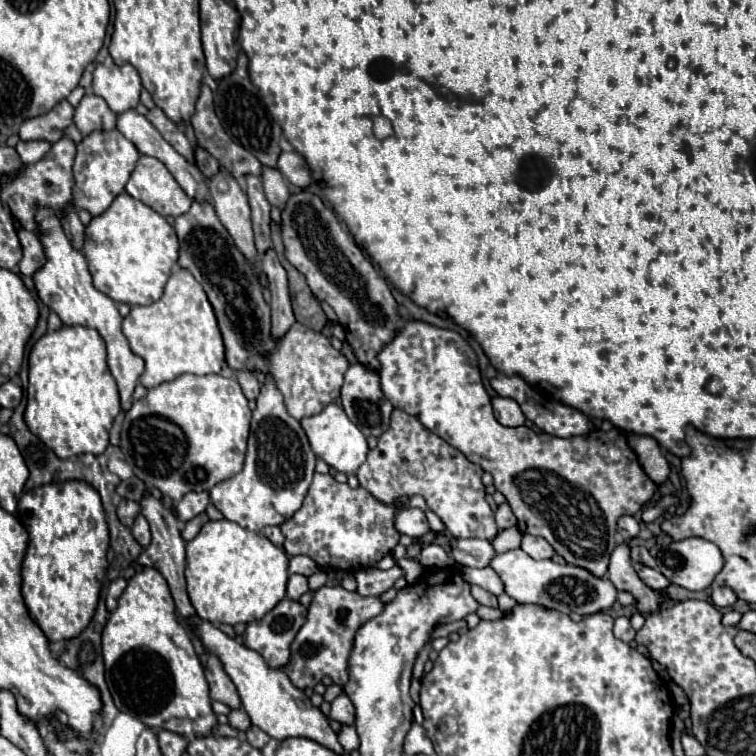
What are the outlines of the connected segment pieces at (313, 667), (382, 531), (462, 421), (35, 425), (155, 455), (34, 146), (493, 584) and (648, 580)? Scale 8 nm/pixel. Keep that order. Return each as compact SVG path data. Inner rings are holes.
M322 586L314 590L312 602L308 606L306 622L298 630L292 642L290 662L284 666L290 682L300 688L314 688L324 676L330 676L334 684L344 686L348 682L348 656L352 652L354 634L364 622L372 620L384 610L380 596L360 596L358 592L348 592L342 586Z
M314 474L314 480L304 498L304 506L286 520L280 528L284 534L284 550L288 556L310 556L322 570L348 570L376 566L400 540L400 532L394 526L396 508L404 506L408 498L400 498L398 504L386 506L374 500L364 488L350 488L336 482L330 474Z
M420 320L404 322L396 336L380 350L378 360L378 376L384 398L388 398L394 408L416 416L428 430L440 434L440 438L444 438L450 446L458 448L470 462L490 472L494 476L496 490L506 496L512 512L516 514L520 532L548 540L554 552L566 560L566 564L580 566L596 578L606 576L608 560L616 546L616 520L624 514L636 514L656 492L656 484L640 468L624 432L612 428L610 432L596 430L588 436L556 438L544 432L536 434L526 426L502 426L494 418L490 396L482 386L478 360L472 346L458 332Z
M62 326L46 332L30 350L30 376L24 420L58 458L80 454L100 456L108 446L108 432L120 412L118 386L106 364L106 344L88 326Z
M182 374L176 380L164 382L148 390L148 396L136 400L126 412L120 432L120 450L132 472L152 488L158 488L174 504L188 492L208 492L218 482L238 474L244 464L246 438L250 430L252 412L248 400L242 394L236 378L224 378L220 374Z
M20 140L16 144L16 150L18 150L24 164L34 164L50 150L50 146L52 146L50 142L22 142Z
M484 566L484 568L460 568L460 574L464 574L466 582L482 586L484 590L488 590L488 592L492 592L496 596L504 592L502 580L498 578L498 574L490 566Z
M638 562L634 564L634 568L636 568L638 576L644 580L644 584L646 584L648 588L652 588L652 590L666 590L666 588L670 586L670 580L664 578L664 574L660 574L658 570L646 568L646 566L638 564Z

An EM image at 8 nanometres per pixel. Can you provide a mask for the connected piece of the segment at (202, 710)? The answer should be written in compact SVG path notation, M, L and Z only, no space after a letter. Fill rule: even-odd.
M144 568L128 580L126 590L118 598L118 608L112 612L102 634L102 654L106 664L106 682L112 692L114 704L120 712L132 714L150 728L164 728L182 736L208 736L216 724L216 714L210 706L208 682L204 668L194 652L186 626L178 620L178 612L168 588L166 578L156 568Z

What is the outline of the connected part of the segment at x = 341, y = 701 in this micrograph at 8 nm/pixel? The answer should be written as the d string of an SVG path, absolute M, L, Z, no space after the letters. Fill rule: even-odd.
M344 692L334 698L330 718L340 724L348 724L348 726L354 724L354 706L352 706L352 700Z

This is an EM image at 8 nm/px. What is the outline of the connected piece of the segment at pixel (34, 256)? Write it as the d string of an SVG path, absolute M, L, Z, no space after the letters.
M18 228L18 238L24 250L24 258L20 262L20 272L24 276L32 276L42 264L44 264L44 252L42 252L42 244L38 240L38 236L26 228Z

